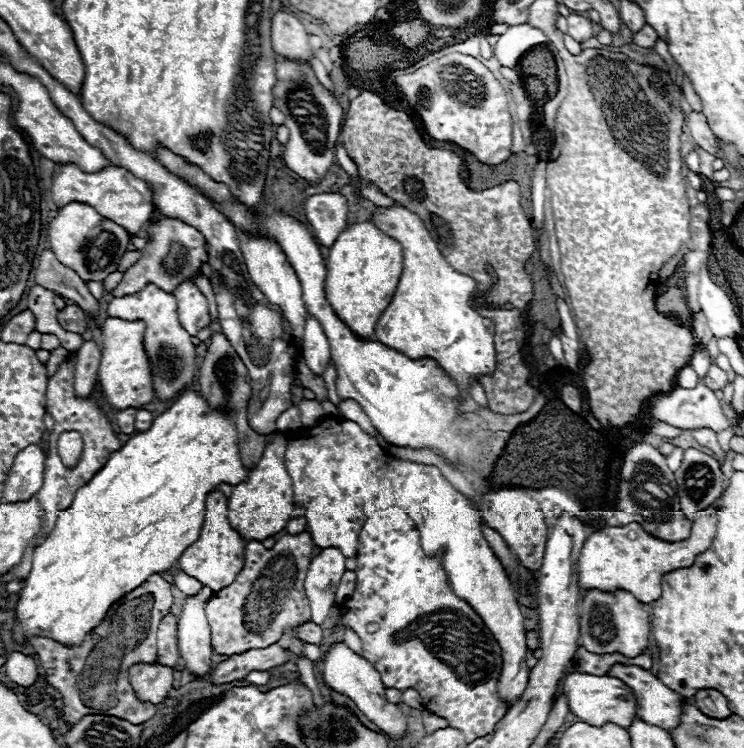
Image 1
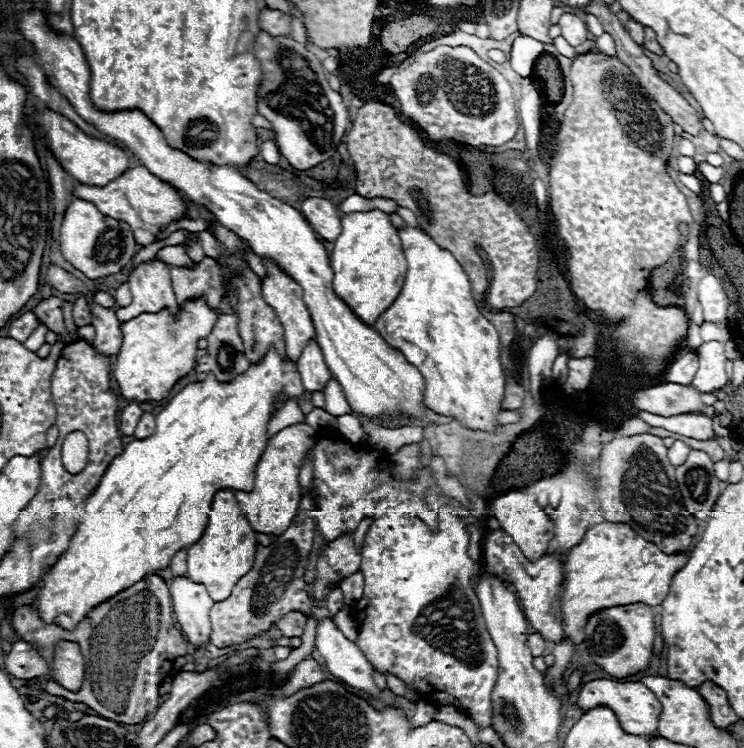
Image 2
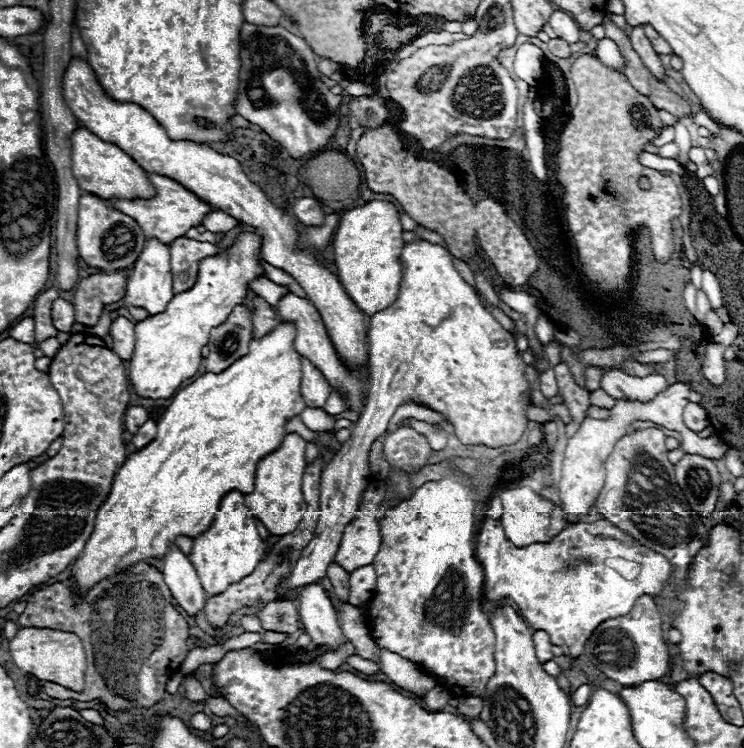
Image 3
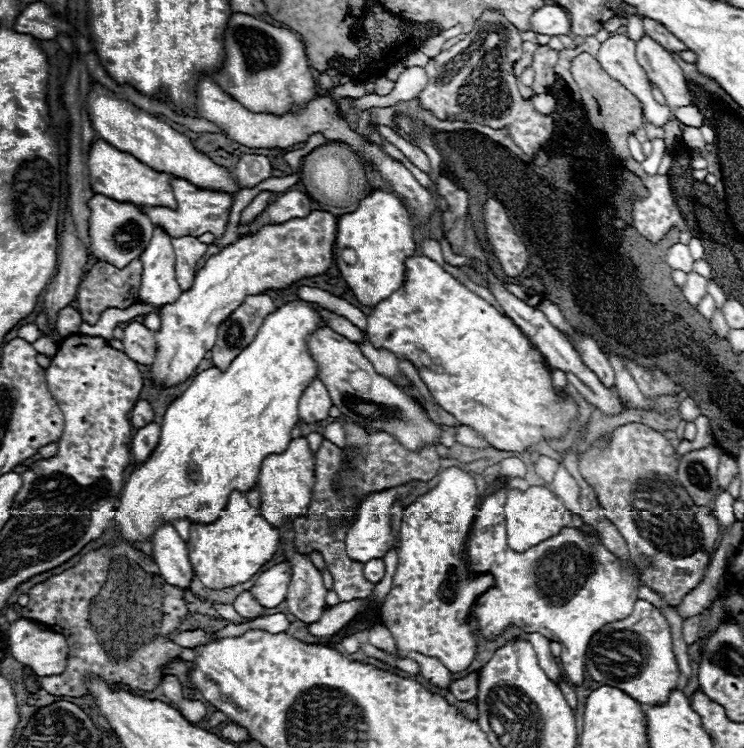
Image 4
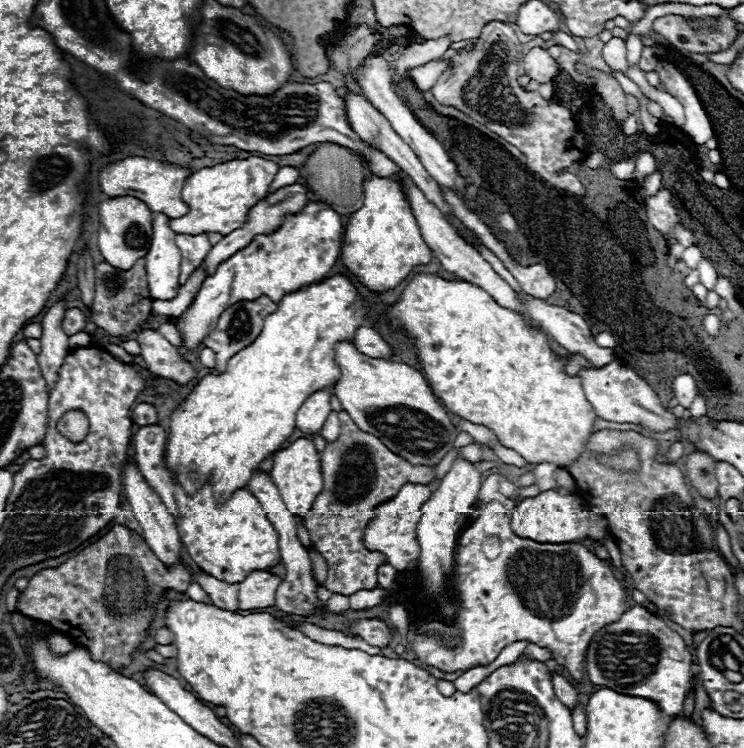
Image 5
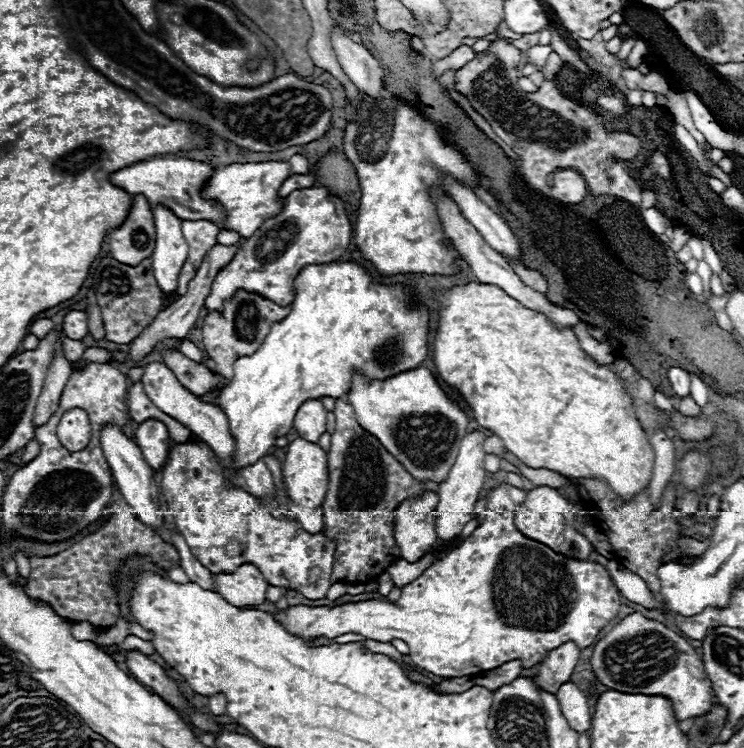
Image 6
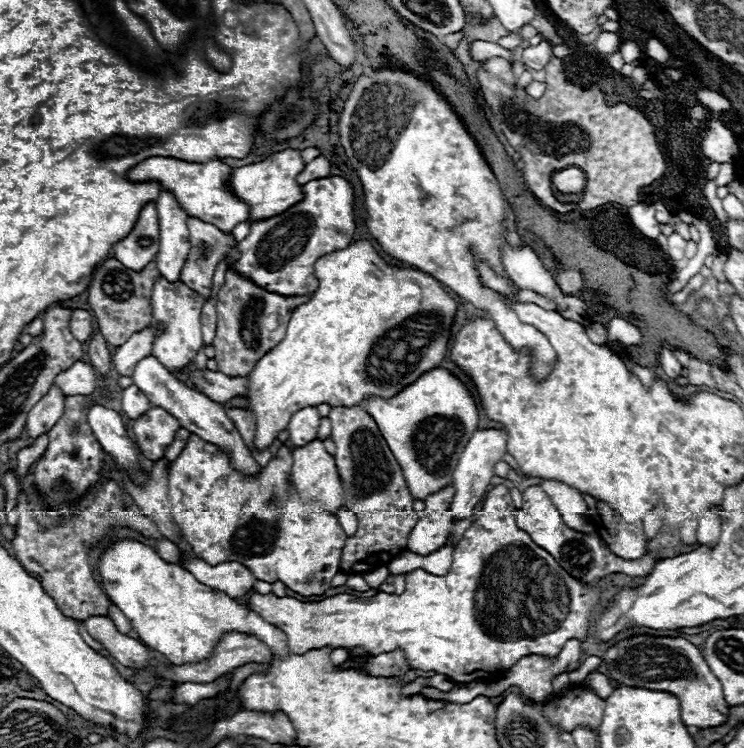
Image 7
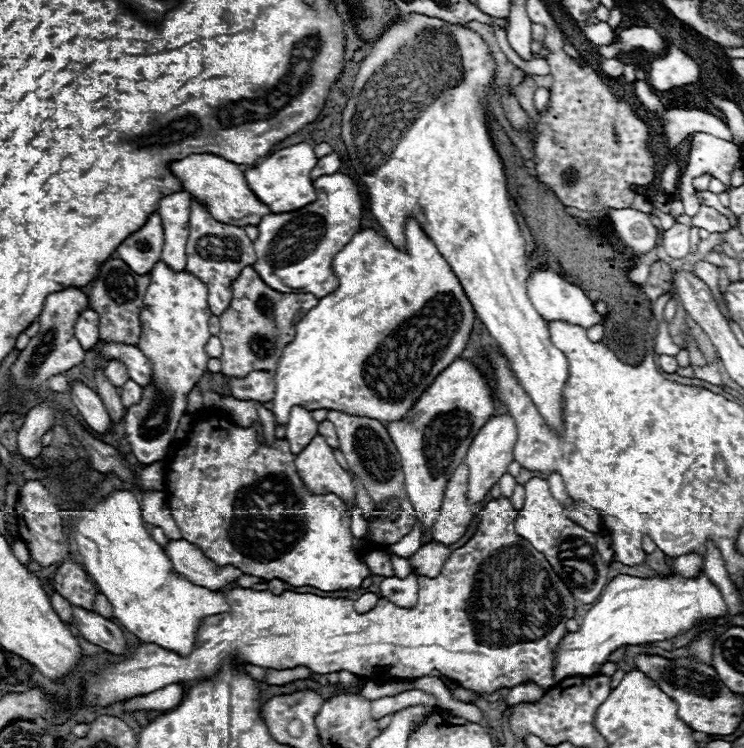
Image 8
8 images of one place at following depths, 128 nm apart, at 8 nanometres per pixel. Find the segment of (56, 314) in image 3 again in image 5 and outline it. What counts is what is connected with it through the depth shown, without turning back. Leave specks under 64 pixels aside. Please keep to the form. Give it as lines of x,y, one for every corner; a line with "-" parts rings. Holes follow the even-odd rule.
68,308
66,314
64,314
64,320
62,320
62,330
72,336
76,332
82,332
86,326
86,316
82,310
78,308

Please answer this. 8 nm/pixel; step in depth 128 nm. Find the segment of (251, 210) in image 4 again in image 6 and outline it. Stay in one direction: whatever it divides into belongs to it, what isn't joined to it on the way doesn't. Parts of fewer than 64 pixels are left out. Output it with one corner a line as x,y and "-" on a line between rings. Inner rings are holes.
292,156
290,158
290,174
306,174
310,170
310,164
304,156

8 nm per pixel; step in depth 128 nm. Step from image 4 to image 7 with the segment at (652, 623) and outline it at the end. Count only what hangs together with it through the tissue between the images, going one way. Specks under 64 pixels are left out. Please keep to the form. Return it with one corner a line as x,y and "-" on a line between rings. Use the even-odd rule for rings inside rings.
634,634
608,646
608,650
602,656
602,666
604,674
618,686
632,686
632,688
646,688
674,694
680,702
680,716
686,726
708,728
718,726
728,718
728,704
724,700
718,678
708,668
700,650
684,638

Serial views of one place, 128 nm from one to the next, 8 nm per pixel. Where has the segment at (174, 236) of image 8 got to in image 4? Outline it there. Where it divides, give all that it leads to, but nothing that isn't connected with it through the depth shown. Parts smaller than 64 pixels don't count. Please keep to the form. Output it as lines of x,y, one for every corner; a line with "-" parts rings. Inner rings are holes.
154,228
154,236
146,250
140,254
142,282
138,300
152,306
174,304
182,294
174,272
174,248
170,236
162,228

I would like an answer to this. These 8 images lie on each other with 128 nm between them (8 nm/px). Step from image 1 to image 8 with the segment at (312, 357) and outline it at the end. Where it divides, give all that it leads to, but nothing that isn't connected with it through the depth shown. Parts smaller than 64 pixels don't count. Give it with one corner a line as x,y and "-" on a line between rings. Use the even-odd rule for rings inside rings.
294,406
290,412
290,420
286,424
286,440
292,448
292,452
300,454
316,434
318,434
318,426
316,426
310,410

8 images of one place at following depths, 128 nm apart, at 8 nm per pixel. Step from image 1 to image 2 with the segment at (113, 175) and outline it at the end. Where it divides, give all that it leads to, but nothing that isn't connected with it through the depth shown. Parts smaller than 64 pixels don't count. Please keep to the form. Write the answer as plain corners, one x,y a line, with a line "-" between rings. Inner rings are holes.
144,166
128,168
122,176
118,176
102,188
74,182
72,194
76,198
94,202
102,214
126,222
132,228
136,242
142,246
154,242
154,234
162,224
182,220
184,214
184,202
180,200
178,190
174,190
174,186
166,186
166,182
162,182
160,178
154,178
154,174
150,174

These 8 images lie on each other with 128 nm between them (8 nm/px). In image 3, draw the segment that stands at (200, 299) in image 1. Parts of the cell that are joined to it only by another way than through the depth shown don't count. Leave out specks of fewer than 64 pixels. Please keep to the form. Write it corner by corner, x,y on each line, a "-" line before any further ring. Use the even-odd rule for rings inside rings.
176,238
170,246
170,268
174,278
174,292
190,290
198,280
200,262
206,256
218,252
218,246
210,242
198,242
190,238
-
264,276
252,280
252,282
250,282
250,290
254,290
258,296
266,298
266,302
270,302
272,306
278,302
278,298
280,298
284,292
288,292
288,288
278,286
278,284
270,282
270,280
264,278

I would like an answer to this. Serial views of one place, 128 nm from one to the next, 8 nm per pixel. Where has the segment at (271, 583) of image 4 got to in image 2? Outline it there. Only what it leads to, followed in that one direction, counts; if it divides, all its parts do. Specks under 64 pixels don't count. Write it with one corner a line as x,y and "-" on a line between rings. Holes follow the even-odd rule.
398,228
398,236
404,246
408,272
402,286
402,292
394,300
394,304
378,316
378,320
372,324
372,328
384,338
384,342
390,348
400,350
406,360
420,370
424,376
424,404
444,416
452,416
466,424
468,428
478,430
492,430
496,426
494,414
500,412
500,400
504,398
504,370
500,364
500,336
492,322
488,322
474,298
472,298
472,286
458,264
458,260
448,252
442,250
424,230
420,228

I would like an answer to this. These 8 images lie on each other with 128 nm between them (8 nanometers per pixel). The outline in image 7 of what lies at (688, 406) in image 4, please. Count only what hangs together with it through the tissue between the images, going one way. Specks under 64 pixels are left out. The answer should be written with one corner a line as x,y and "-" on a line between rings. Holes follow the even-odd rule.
662,350
662,354
660,354
660,364
662,364
662,370
664,370
664,374
666,376
670,376
670,378
680,378
682,376
682,366
680,366
680,362
674,358
674,354
670,352
670,350

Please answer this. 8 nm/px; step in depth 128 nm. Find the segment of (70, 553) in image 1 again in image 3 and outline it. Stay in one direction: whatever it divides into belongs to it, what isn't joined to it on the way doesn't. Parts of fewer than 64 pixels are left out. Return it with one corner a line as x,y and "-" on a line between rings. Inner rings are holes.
278,324
278,328
274,328
262,340
250,342
246,358
240,358
222,374
206,372
174,394
172,404
158,420
156,438
142,450
132,452
114,474
110,494
96,514
94,530
70,570
68,586
74,590
74,594
78,594
78,598
84,598
86,592
98,582
112,578
118,572
136,566
138,562
148,558
164,558
178,536
196,538
198,534
206,532
220,508
224,494
232,490
250,494
254,490
258,460
280,446
286,434
286,418
300,414
306,408
300,392
300,354
292,346
294,336
294,324

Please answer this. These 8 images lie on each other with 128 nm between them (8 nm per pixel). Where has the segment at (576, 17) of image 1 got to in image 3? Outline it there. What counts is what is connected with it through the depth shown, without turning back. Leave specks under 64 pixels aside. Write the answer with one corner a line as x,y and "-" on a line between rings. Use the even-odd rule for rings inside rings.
554,10
552,16
548,18
548,24
554,28
556,36
564,38
568,44
580,42
580,26
576,24
576,20
570,14
566,14
562,10

